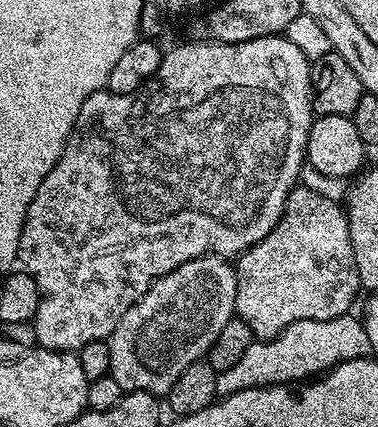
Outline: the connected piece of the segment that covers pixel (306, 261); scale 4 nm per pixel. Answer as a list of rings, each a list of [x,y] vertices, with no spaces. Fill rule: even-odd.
[[[303,185],[292,188],[284,206],[282,217],[262,241],[258,241],[235,260],[236,310],[235,318],[250,325],[257,340],[278,339],[291,323],[315,325],[318,321],[330,321],[349,314],[356,294],[362,291],[360,274],[354,261],[354,249],[350,241],[348,216],[345,208],[335,199],[311,191]]]

